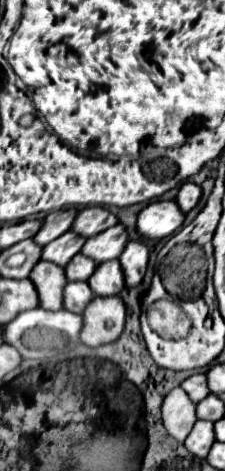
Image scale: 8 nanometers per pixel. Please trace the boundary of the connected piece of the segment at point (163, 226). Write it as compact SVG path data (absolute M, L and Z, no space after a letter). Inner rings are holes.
M154 200L140 210L136 220L136 230L146 238L160 240L178 230L182 220L184 214L174 204L174 200Z

